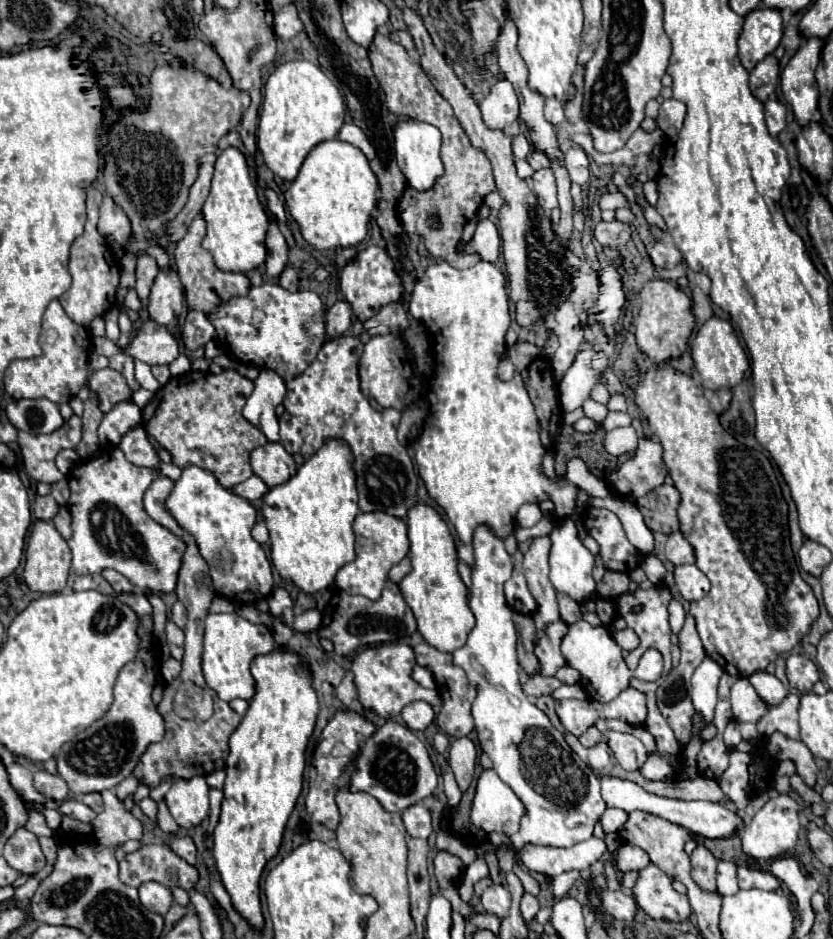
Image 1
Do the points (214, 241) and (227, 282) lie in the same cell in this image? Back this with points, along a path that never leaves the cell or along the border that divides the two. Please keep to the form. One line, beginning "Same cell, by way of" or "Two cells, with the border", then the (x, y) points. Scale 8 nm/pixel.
Two cells, with the border (202, 212), (207, 224), (205, 238), (202, 240), (202, 246), (207, 251), (209, 251), (211, 257), (213, 258), (214, 264), (221, 271), (245, 274)

